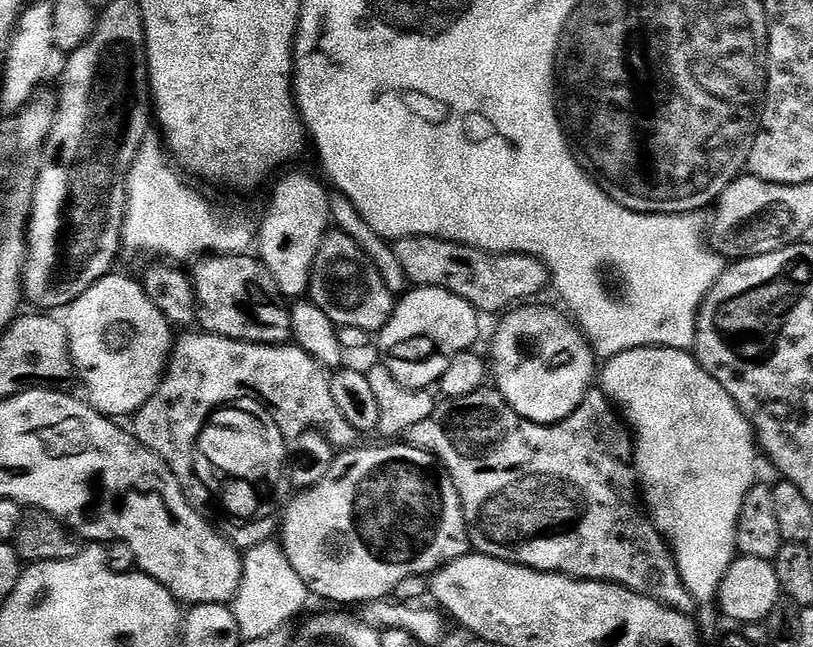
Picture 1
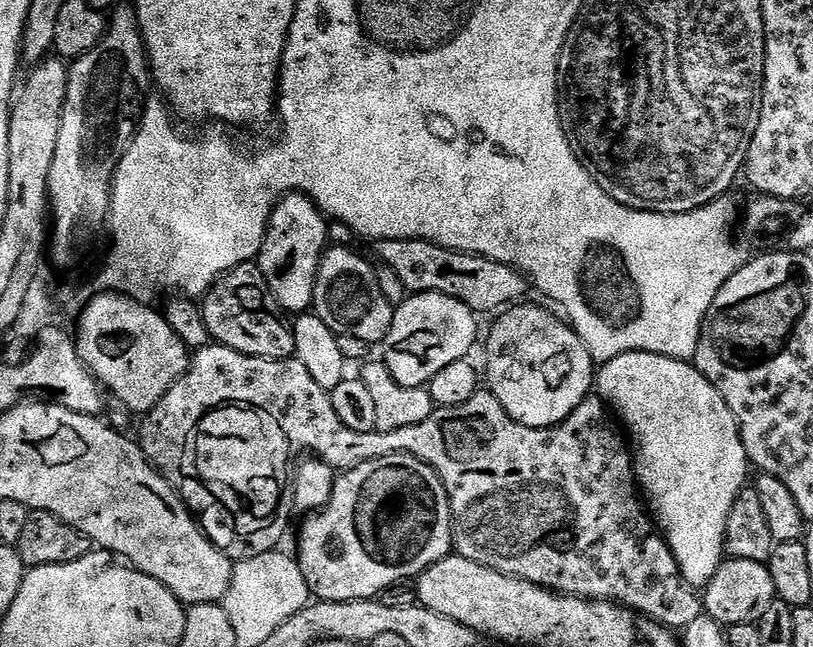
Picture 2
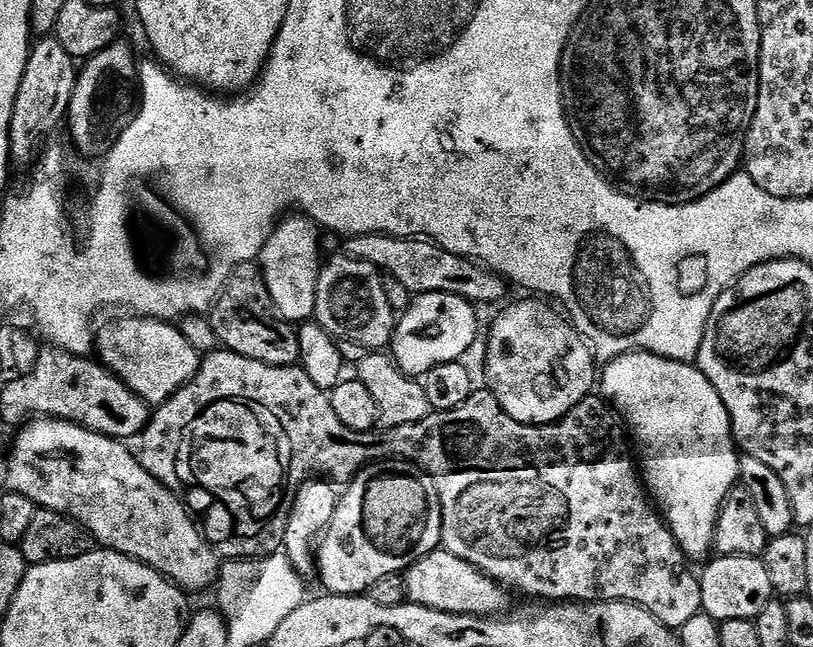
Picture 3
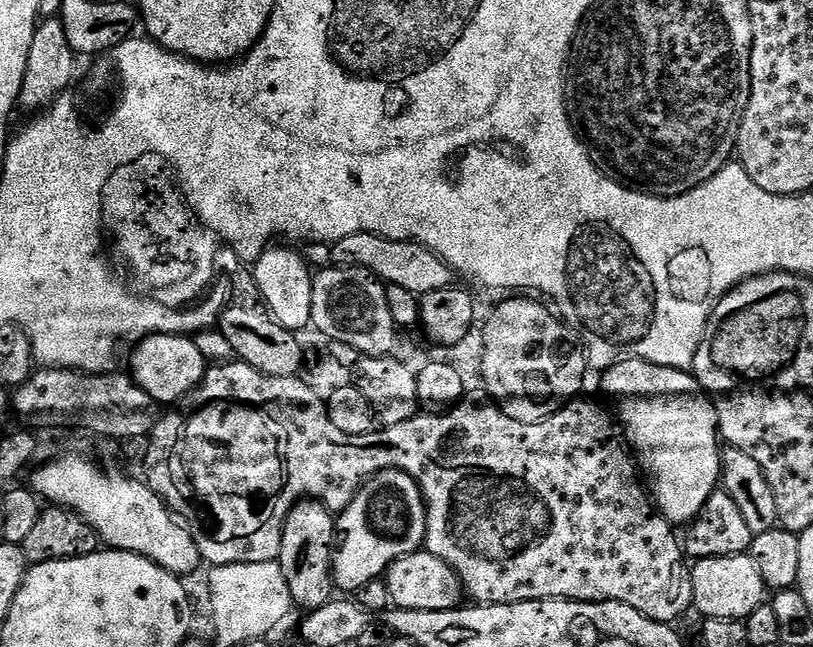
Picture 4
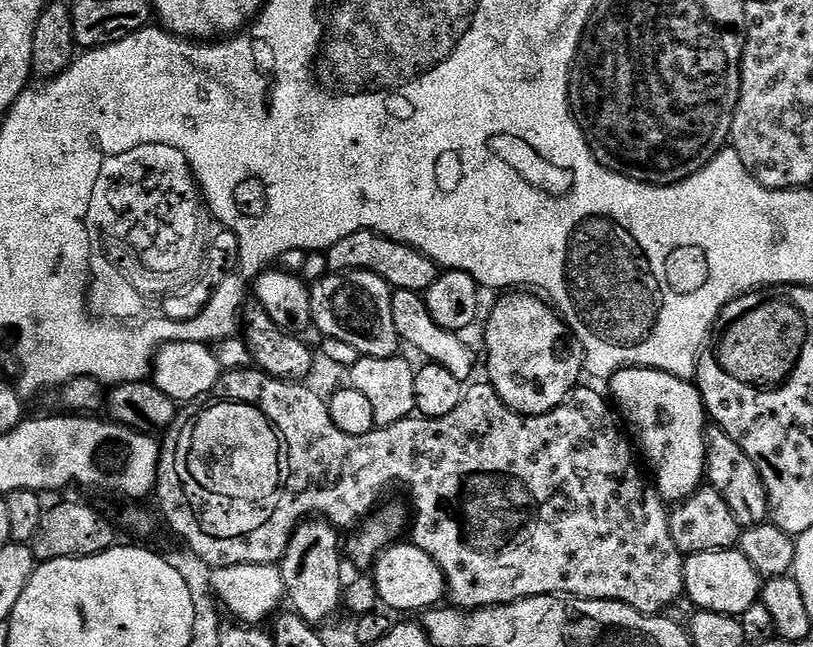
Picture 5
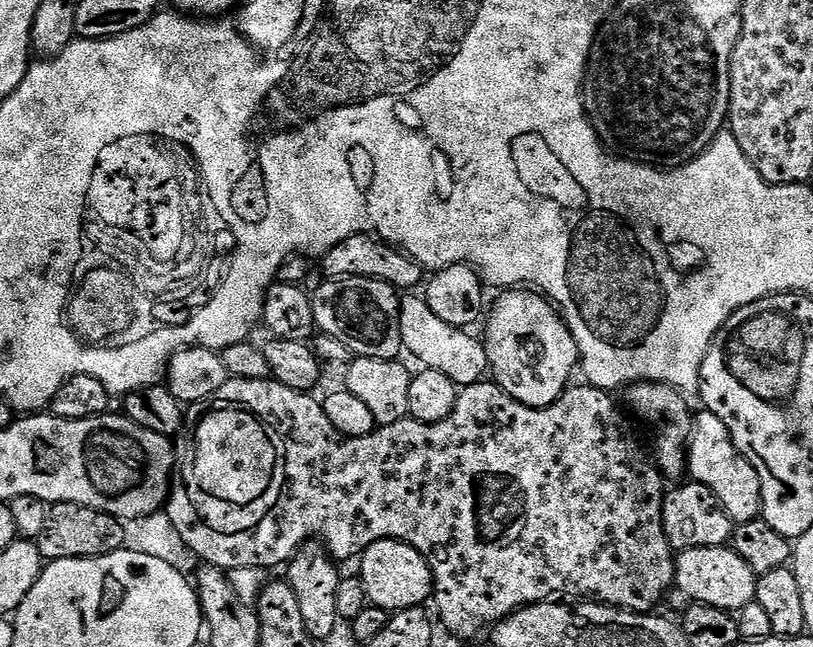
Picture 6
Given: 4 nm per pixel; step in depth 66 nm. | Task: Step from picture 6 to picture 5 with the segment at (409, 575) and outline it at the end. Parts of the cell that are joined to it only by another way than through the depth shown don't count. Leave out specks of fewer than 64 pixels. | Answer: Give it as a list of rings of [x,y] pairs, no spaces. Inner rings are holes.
[[[397,542],[392,547],[385,548],[376,557],[374,579],[378,586],[381,605],[393,613],[420,614],[437,607],[446,596],[444,571],[438,566],[438,562],[434,562],[430,554],[426,554],[426,550],[411,542]]]

